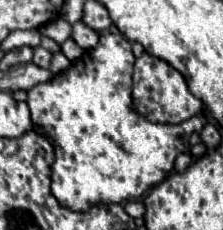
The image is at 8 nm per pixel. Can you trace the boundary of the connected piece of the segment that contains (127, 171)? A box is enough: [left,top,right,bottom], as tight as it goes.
[28,34,206,212]

